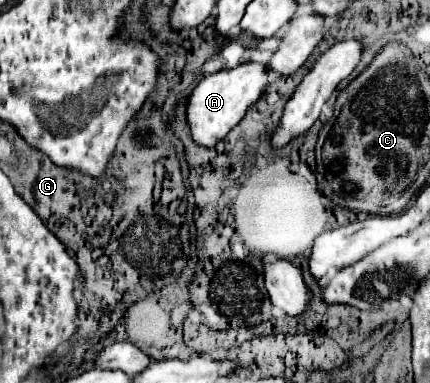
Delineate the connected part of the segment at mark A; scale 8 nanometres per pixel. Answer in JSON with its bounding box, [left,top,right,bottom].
[187,62,271,148]

